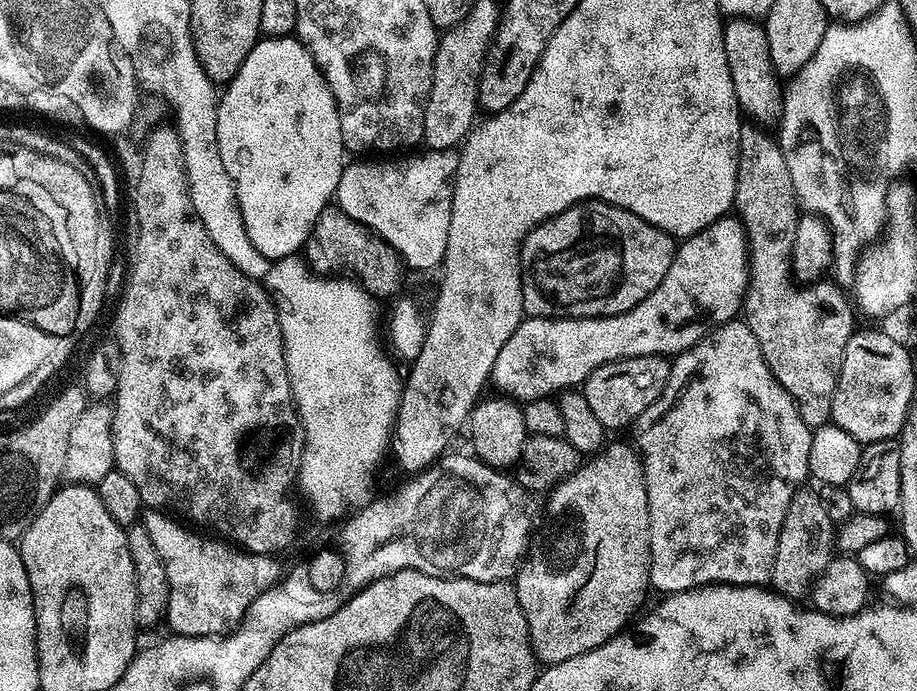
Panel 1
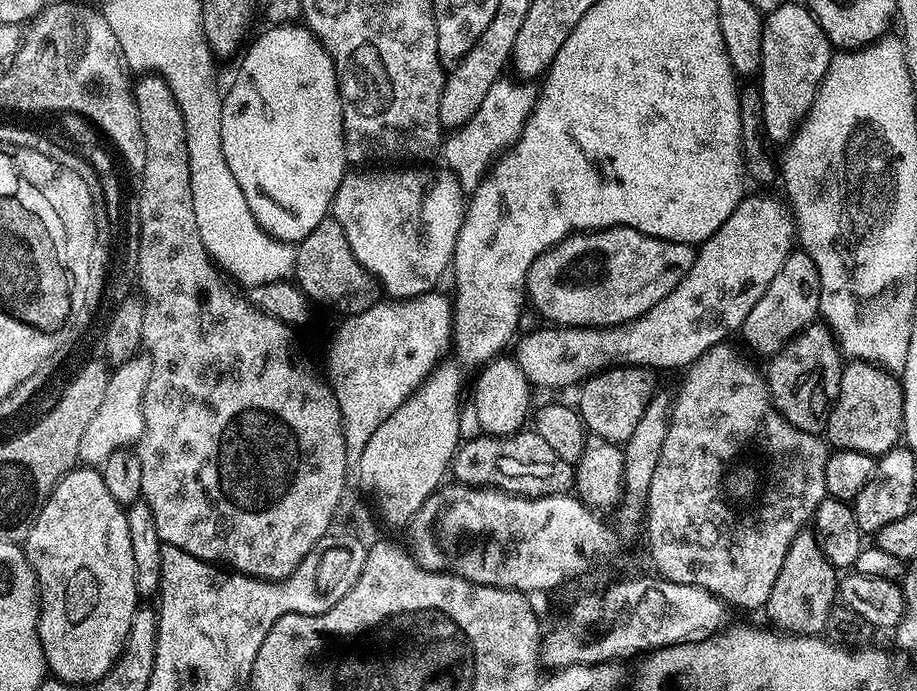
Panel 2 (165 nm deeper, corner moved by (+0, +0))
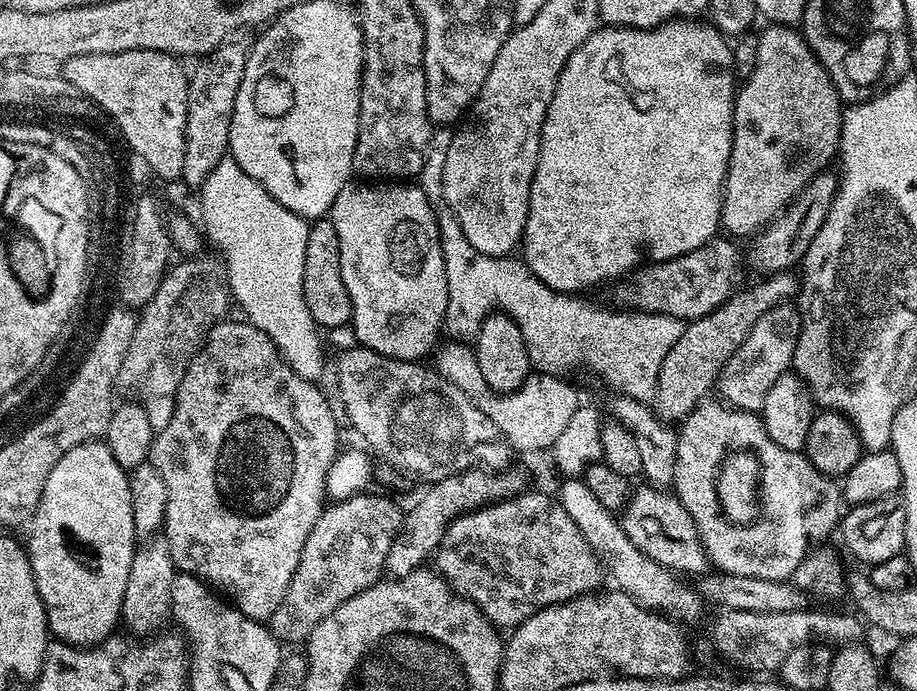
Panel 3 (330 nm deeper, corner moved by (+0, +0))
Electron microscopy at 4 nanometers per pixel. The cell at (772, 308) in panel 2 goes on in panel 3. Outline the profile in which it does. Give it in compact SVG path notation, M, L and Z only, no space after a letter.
M785 302L766 310L766 314L754 322L750 334L746 334L746 342L734 350L730 362L726 362L720 372L718 396L723 403L741 408L743 412L759 413L763 409L766 394L770 394L770 386L774 386L774 382L778 382L778 378L782 378L782 374L792 368L801 315L801 309L795 303Z

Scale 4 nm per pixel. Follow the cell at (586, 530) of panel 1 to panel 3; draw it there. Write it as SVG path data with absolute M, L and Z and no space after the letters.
M795 271L773 272L757 280L760 280L757 284L752 284L749 288L741 287L733 292L726 303L710 314L685 323L682 338L678 338L674 346L670 346L670 354L666 354L662 370L658 370L654 411L660 419L669 422L684 421L695 410L696 405L711 393L708 392L711 388L713 391L720 379L721 370L726 362L730 362L734 350L738 350L738 346L746 342L746 334L750 334L754 322L758 322L758 318L762 318L766 310L791 301L797 295L798 276Z

